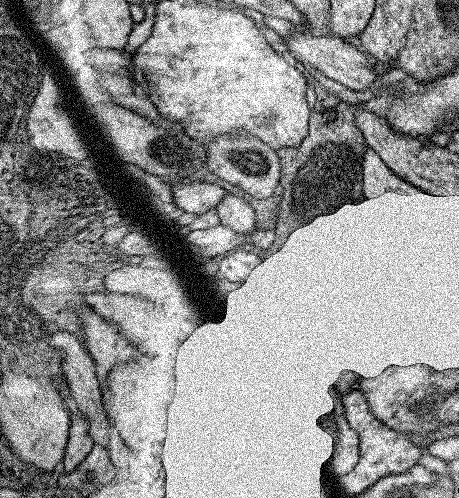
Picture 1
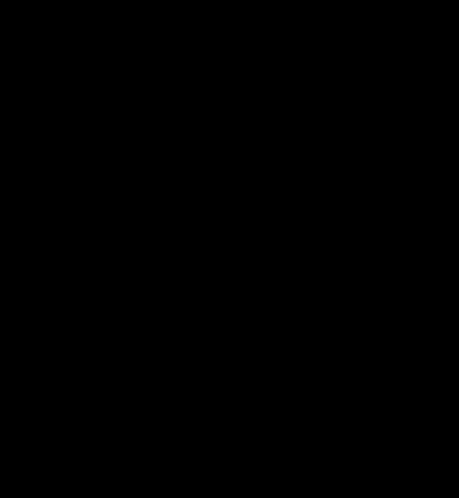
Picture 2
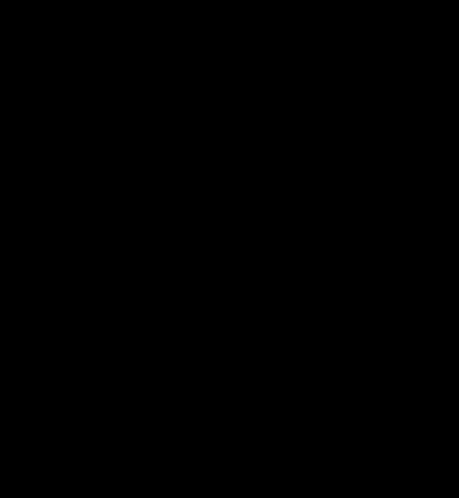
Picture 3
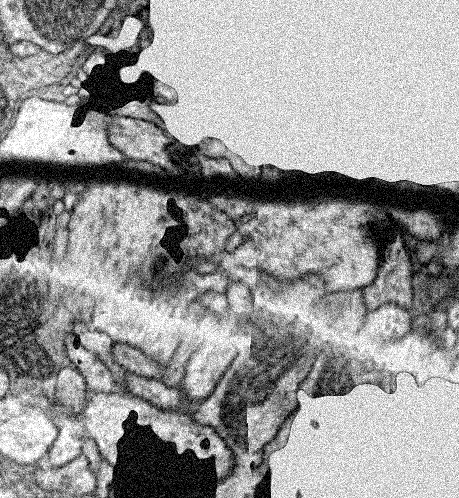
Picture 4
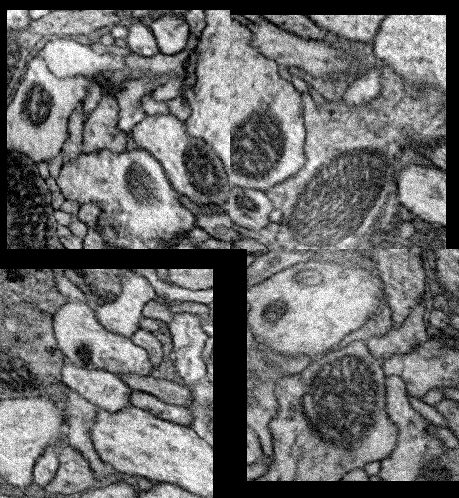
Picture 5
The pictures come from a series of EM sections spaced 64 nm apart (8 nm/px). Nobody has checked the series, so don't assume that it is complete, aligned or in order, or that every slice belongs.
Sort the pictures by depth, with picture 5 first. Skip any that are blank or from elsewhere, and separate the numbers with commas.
5, 1, 4

